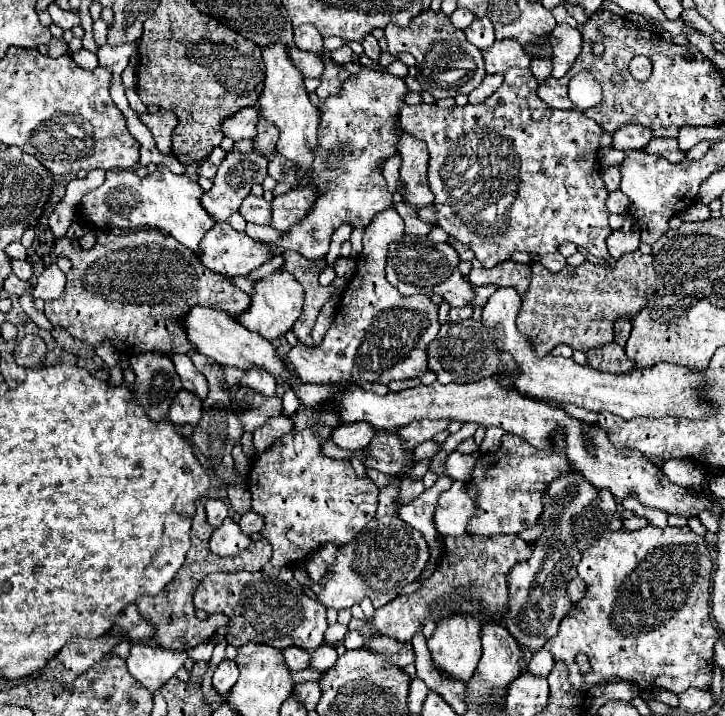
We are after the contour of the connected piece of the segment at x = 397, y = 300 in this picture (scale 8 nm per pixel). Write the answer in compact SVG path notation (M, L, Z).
M391 206L391 208L387 208L387 210L383 210L383 212L379 212L379 216L375 216L373 220L371 220L371 224L365 228L365 234L363 234L363 254L361 254L361 258L357 260L357 272L355 272L355 276L353 276L353 280L347 284L347 290L343 292L343 296L341 296L341 300L339 300L339 304L337 306L341 306L337 312L335 312L335 318L333 318L333 324L331 324L331 328L329 328L329 332L325 334L325 338L323 338L323 342L321 342L321 346L315 346L315 350L313 350L313 354L309 355L311 360L306 361L303 358L303 364L297 364L300 359L295 358L292 359L294 364L294 371L297 376L303 380L303 382L317 382L317 380L321 380L321 384L335 384L335 382L339 382L339 384L357 384L359 380L367 380L367 382L379 382L379 384L389 384L391 380L403 380L403 378L421 378L425 372L427 372L427 346L435 340L435 336L437 336L437 332L439 332L439 322L437 322L437 304L435 302L431 302L431 298L429 296L423 296L423 294L419 294L419 296L401 296L399 292L397 292L397 288L393 288L387 280L385 280L385 264L387 264L387 246L389 246L389 242L393 242L393 240L399 240L403 236L403 218L397 214L397 210Z

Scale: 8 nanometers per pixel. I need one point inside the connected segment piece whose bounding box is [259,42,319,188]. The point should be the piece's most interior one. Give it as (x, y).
(284, 101)

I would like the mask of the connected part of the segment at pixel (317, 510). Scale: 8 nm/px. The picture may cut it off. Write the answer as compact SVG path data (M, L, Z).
M303 406L297 414L291 416L291 420L295 424L295 432L291 432L291 436L283 436L283 440L279 440L279 444L275 444L271 452L255 452L253 466L247 476L247 486L253 496L253 512L263 514L265 518L261 538L265 538L273 548L273 556L263 568L263 572L271 578L277 578L283 566L305 562L305 558L309 558L309 554L325 542L343 546L353 540L361 532L361 528L375 516L379 496L379 488L375 486L375 482L371 482L371 478L359 478L349 460L335 460L321 454L321 444L339 426L331 408L313 410Z

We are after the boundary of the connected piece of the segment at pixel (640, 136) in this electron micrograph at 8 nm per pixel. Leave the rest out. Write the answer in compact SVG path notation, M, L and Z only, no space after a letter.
M625 124L613 132L613 148L615 150L641 150L651 140L651 130L639 124Z

